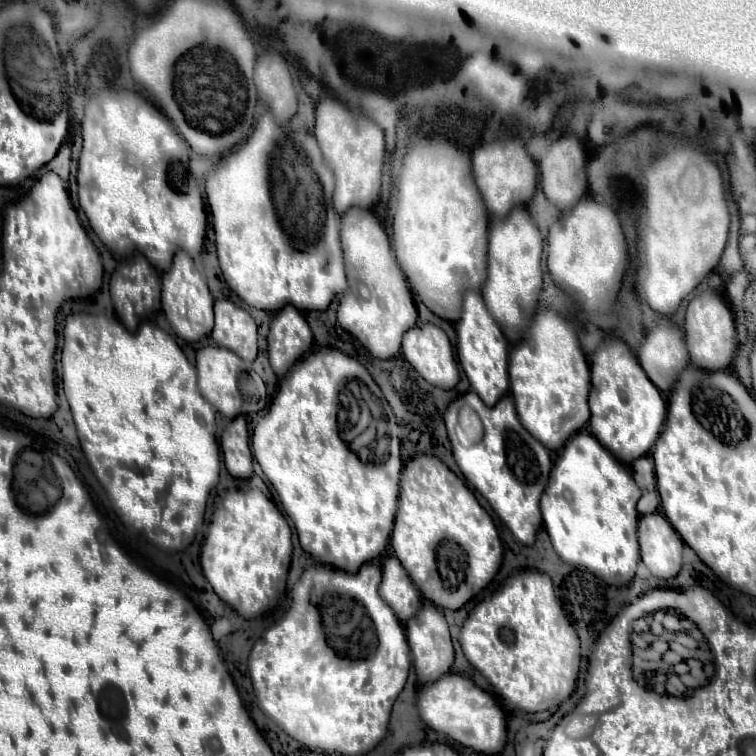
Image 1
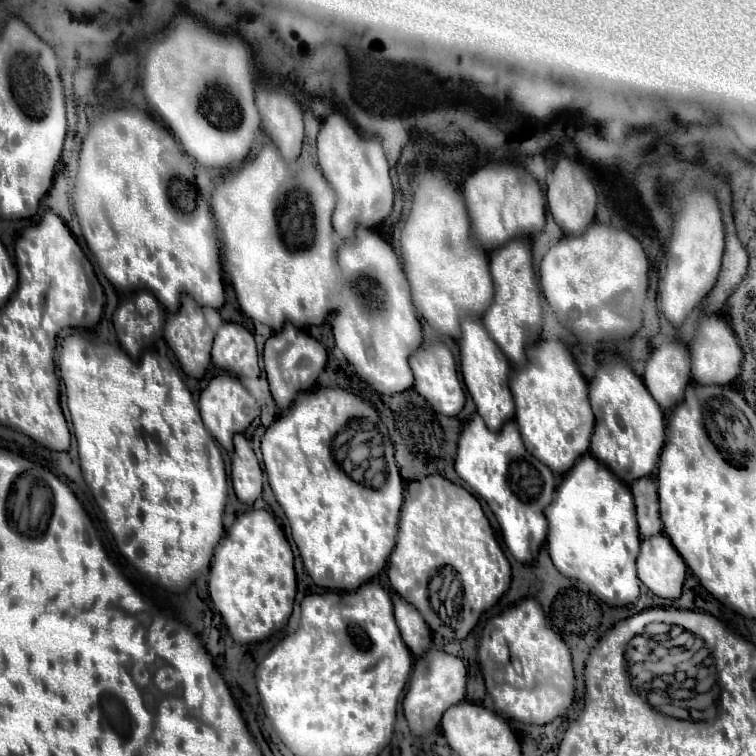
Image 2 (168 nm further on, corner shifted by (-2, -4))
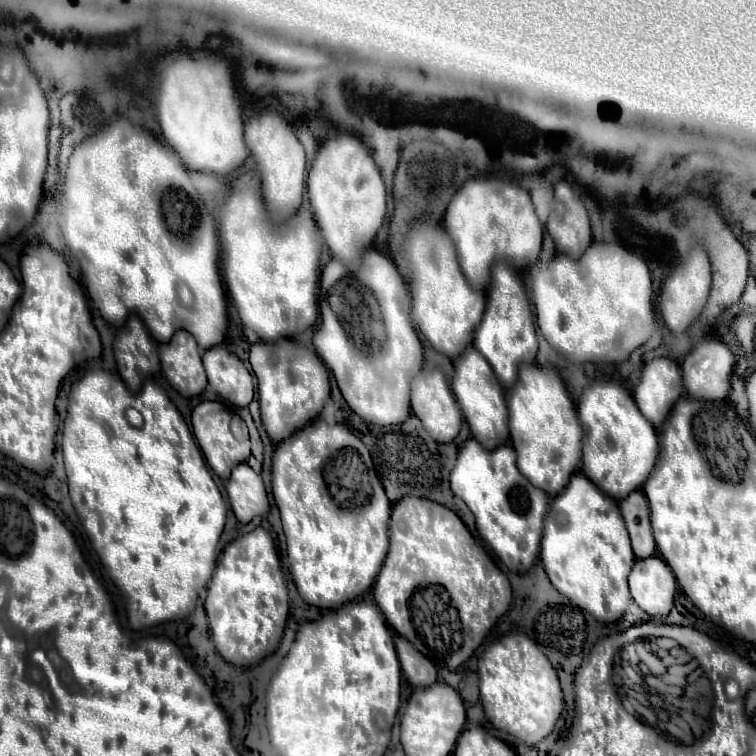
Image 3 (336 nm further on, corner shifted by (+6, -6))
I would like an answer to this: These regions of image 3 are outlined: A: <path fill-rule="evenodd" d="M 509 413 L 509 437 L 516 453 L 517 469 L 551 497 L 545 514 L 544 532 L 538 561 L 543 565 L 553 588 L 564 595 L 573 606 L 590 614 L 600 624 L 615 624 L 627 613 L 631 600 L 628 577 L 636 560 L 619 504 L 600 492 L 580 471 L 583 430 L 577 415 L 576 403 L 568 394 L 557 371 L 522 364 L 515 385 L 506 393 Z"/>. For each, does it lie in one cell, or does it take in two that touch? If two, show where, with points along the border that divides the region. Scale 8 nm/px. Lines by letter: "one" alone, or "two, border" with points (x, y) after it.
A: two, border (579, 471), (577, 470), (573, 473), (563, 489), (551, 498)

